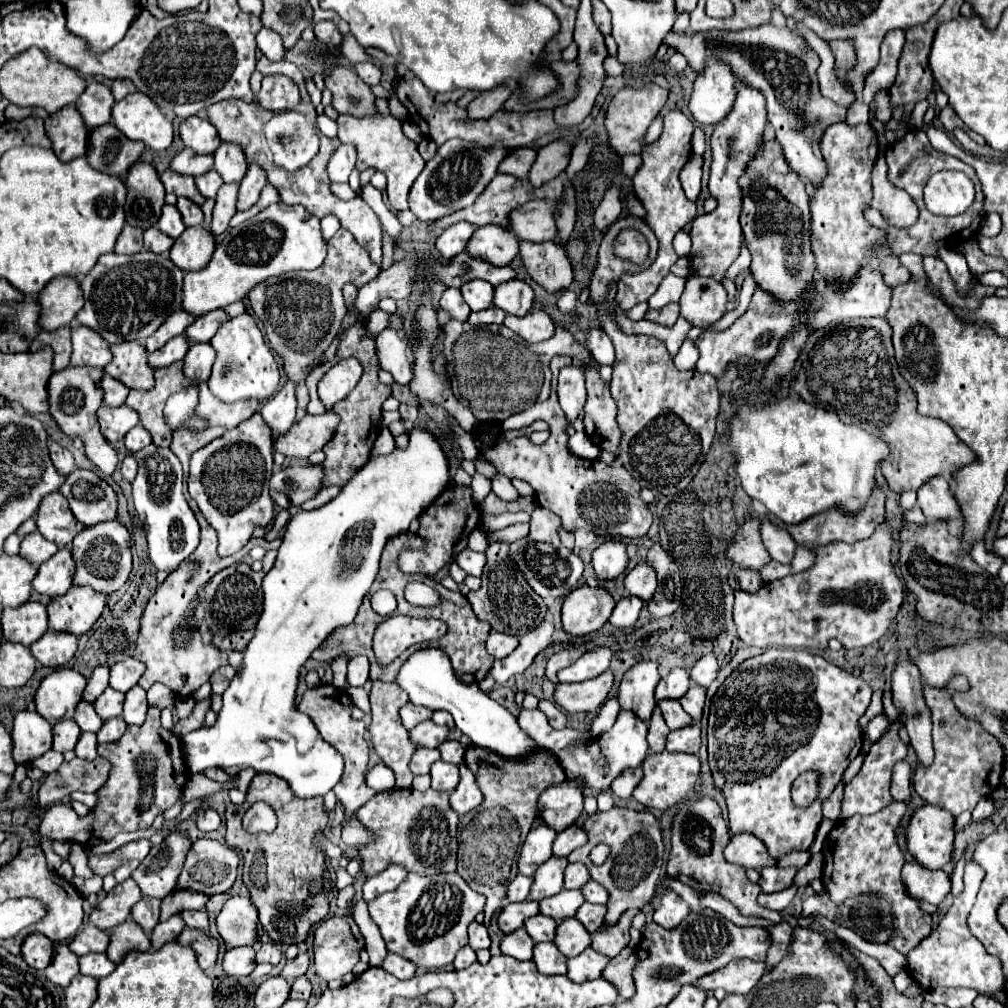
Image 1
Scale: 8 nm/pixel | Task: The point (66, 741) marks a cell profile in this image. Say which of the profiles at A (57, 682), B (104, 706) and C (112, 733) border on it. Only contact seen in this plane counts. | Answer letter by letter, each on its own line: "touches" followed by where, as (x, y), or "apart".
A: touches (62, 719)
B: apart
C: apart

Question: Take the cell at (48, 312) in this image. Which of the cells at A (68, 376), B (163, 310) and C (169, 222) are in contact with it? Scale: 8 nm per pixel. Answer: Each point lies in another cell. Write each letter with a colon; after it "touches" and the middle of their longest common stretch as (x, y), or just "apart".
A: apart
B: touches (83, 300)
C: apart

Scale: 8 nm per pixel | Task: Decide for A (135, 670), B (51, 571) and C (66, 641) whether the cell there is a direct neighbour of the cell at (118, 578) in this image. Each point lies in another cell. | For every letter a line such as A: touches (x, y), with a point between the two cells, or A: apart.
A: apart
B: touches (74, 564)
C: apart

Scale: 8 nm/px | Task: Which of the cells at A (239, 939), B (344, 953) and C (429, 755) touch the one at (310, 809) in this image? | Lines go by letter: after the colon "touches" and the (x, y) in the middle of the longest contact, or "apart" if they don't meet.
A: touches (257, 912)
B: touches (319, 922)
C: apart

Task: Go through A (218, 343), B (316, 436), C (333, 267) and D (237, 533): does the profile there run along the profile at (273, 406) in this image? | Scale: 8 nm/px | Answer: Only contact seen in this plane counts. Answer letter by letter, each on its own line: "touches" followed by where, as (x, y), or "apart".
A: touches (274, 393)
B: touches (286, 431)
C: touches (295, 391)
D: touches (265, 423)

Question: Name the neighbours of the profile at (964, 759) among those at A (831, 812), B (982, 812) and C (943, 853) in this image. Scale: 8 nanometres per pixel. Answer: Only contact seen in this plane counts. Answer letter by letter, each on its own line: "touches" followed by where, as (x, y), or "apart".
A: apart
B: touches (977, 803)
C: touches (941, 807)

